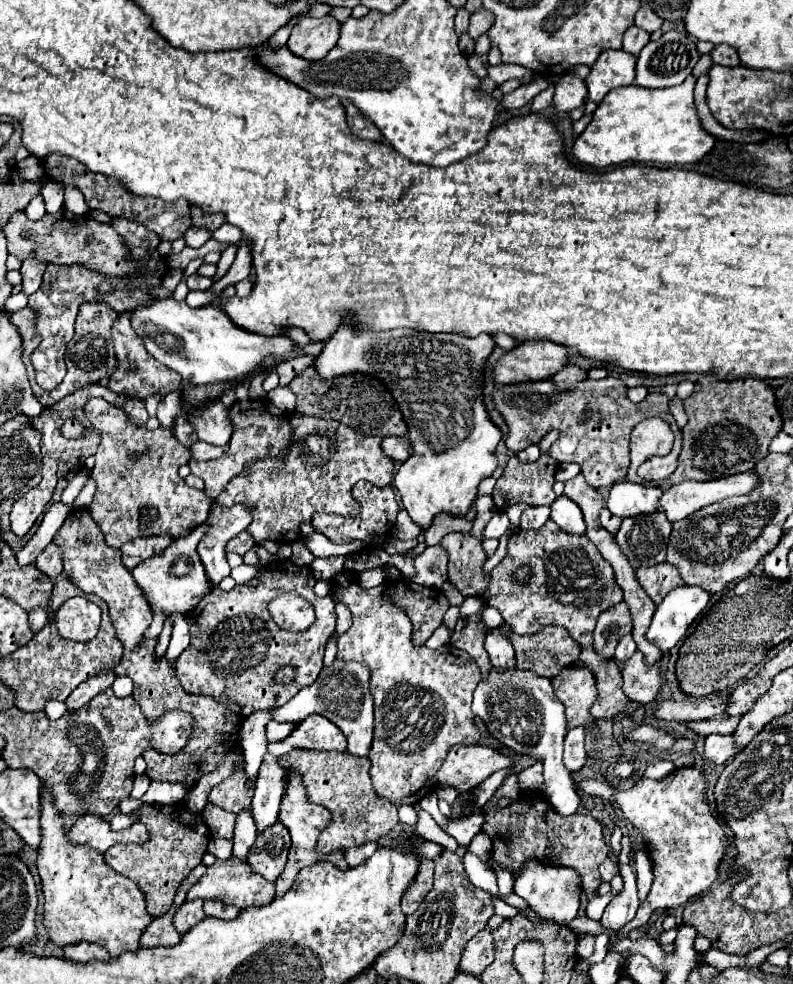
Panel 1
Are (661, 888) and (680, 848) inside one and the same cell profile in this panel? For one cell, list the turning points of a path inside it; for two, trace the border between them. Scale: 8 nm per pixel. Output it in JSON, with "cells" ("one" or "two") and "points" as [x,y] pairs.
{"cells":"one","points":[[667,891]]}

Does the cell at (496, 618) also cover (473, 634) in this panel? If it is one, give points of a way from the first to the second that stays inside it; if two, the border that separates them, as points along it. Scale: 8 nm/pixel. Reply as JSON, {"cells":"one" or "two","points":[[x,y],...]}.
{"cells":"two","points":[[481,614],[482,623],[487,627],[488,631]]}

